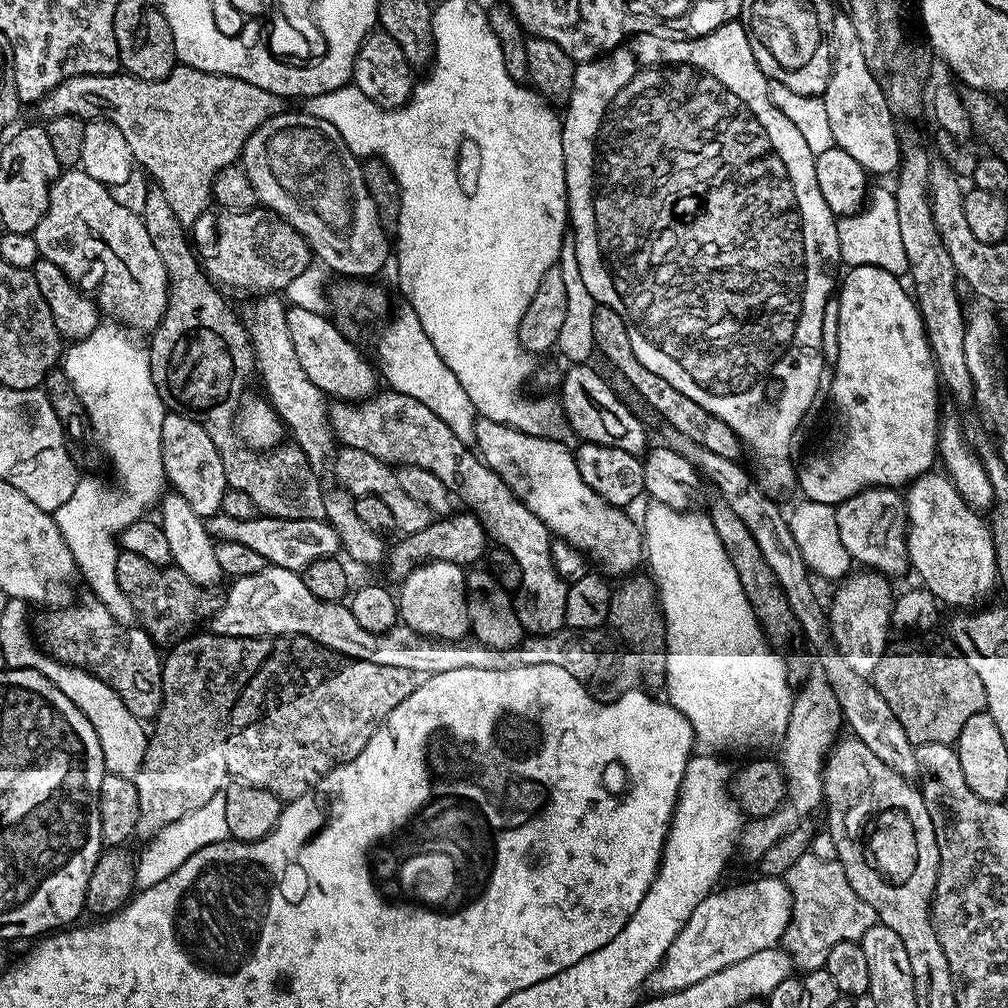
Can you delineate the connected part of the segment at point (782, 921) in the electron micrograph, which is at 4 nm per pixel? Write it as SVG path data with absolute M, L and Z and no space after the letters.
M761 875L757 879L737 888L721 887L694 906L694 914L682 926L664 960L648 976L646 988L651 995L686 990L686 986L694 986L694 982L702 982L702 978L710 978L710 974L718 974L718 970L783 941L786 926L792 921L790 890L778 877Z

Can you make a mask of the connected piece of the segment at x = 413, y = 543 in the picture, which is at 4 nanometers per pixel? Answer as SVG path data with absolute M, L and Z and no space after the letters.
M467 510L433 519L426 530L418 530L418 534L410 534L400 538L396 545L386 552L386 569L396 582L402 581L416 569L419 564L429 564L432 560L454 562L461 566L476 566L485 559L490 548L490 537L482 522Z

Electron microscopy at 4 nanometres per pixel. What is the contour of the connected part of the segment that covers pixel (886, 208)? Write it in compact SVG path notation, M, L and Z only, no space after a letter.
M873 187L866 197L864 207L852 216L839 217L836 229L840 258L848 268L878 266L899 277L907 273L906 250L902 246L902 234L898 227L898 202L891 187Z

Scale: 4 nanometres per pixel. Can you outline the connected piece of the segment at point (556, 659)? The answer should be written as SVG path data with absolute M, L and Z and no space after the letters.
M268 564L258 574L246 574L246 578L232 580L229 585L228 596L226 592L220 609L210 621L210 632L213 636L305 636L355 660L375 662L377 666L398 666L398 670L411 673L422 670L431 676L446 674L446 670L562 666L562 670L570 670L570 674L574 674L574 678L584 684L591 696L605 704L614 702L631 688L637 687L641 679L637 661L631 651L621 647L607 631L598 628L585 632L561 630L545 636L529 635L505 654L479 642L468 644L469 642L434 640L430 636L418 634L403 622L397 622L385 632L371 632L354 619L347 603L314 598L301 573L273 564Z

